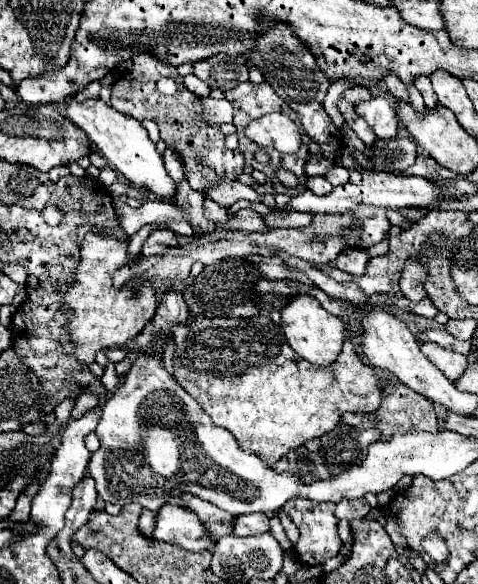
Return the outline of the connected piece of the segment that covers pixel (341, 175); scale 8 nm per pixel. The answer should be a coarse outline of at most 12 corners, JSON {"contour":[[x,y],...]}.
{"contour":[[336,162],[324,178],[332,184],[346,184],[348,170]]}

